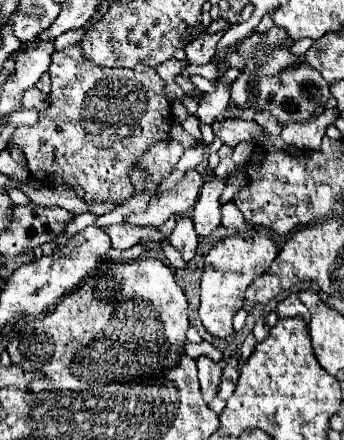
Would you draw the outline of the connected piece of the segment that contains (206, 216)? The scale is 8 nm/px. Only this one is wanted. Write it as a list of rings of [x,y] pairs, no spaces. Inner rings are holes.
[[[210,175],[198,195],[198,201],[192,211],[192,221],[196,227],[196,233],[200,237],[210,235],[220,225],[220,195],[226,187],[226,179],[220,179],[216,175]]]

